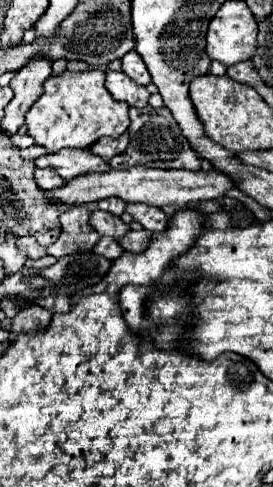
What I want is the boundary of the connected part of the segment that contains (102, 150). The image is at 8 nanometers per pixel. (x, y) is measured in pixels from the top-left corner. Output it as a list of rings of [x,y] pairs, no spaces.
[[[125,132],[119,138],[103,138],[103,140],[99,140],[95,146],[91,146],[91,152],[101,156],[103,160],[111,160],[115,154],[125,152],[127,144],[129,144],[129,132]]]

